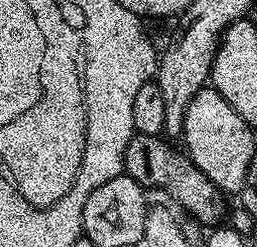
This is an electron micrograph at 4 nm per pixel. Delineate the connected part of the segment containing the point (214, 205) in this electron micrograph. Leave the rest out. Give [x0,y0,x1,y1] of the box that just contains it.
[123,135,225,224]

